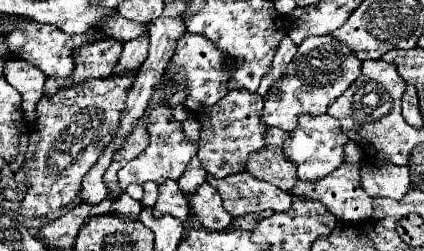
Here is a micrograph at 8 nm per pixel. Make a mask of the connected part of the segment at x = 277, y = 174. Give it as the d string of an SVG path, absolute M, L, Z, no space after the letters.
M269 128L267 130L269 146L265 150L253 154L253 158L249 158L249 166L247 166L247 172L251 176L277 186L283 192L291 192L299 180L297 166L293 162L289 162L289 158L283 154L283 144L285 144L285 138L289 138L289 136L291 134L285 130Z

